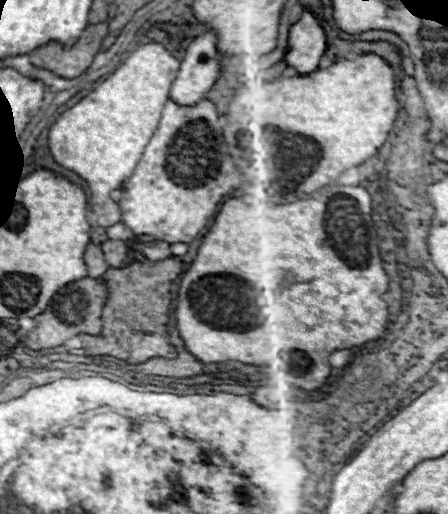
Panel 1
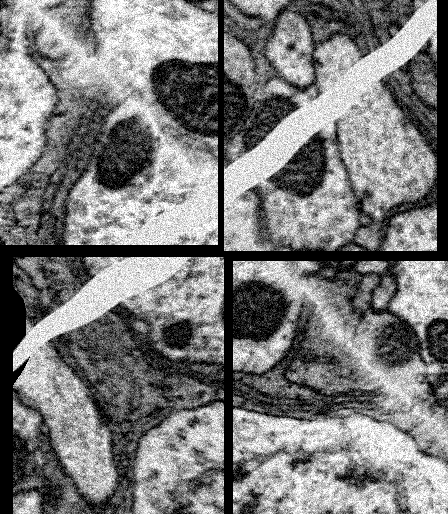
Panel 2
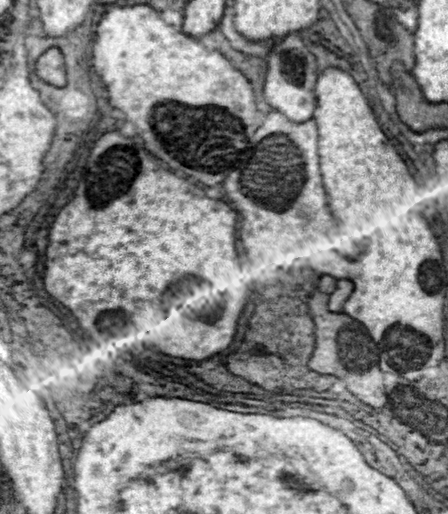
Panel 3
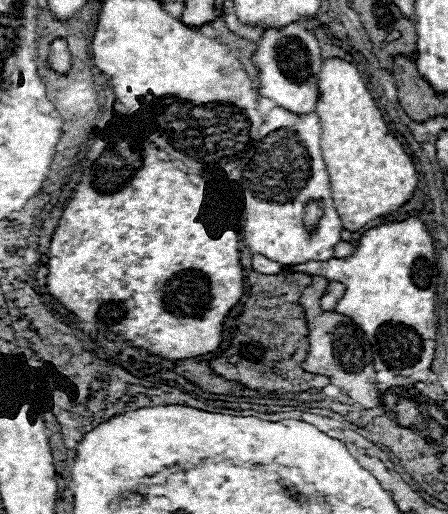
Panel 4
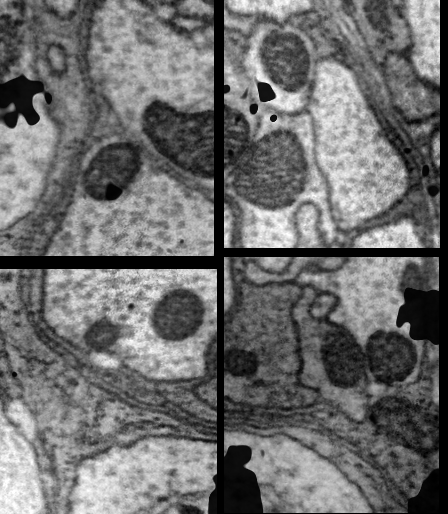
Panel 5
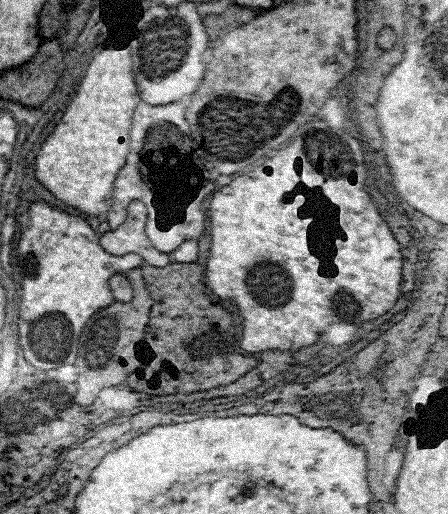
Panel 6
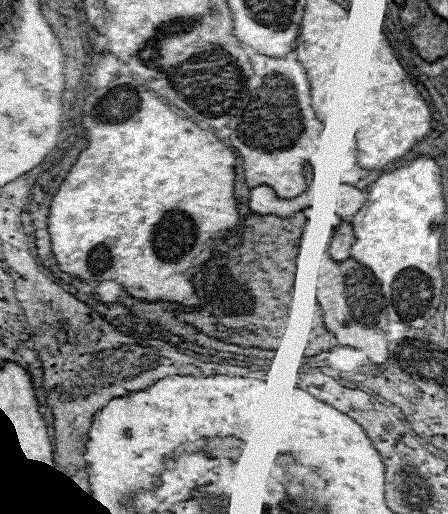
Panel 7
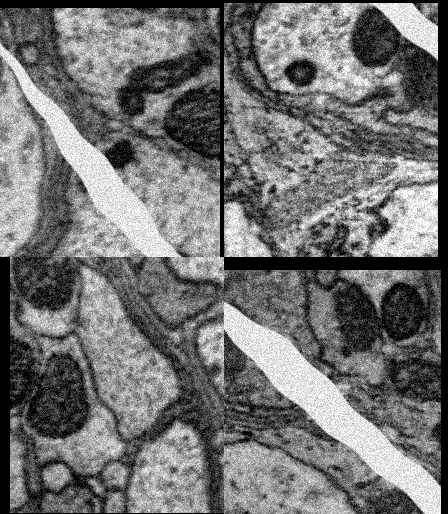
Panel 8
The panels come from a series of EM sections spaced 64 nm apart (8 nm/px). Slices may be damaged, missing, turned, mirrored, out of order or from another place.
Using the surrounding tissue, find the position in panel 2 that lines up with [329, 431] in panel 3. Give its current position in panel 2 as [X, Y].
[378, 427]

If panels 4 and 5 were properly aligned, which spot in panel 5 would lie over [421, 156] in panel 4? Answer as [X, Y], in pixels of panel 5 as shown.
[417, 163]

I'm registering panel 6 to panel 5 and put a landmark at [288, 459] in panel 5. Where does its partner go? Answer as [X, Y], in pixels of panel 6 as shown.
[151, 445]

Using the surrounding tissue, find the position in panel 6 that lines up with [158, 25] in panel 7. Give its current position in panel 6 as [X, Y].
[284, 69]

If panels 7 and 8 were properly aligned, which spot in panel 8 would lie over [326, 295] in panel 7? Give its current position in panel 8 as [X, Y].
[323, 323]

